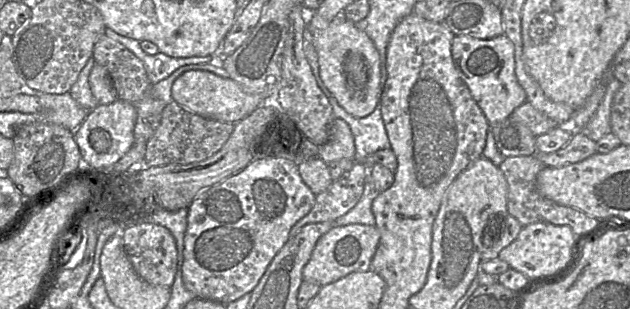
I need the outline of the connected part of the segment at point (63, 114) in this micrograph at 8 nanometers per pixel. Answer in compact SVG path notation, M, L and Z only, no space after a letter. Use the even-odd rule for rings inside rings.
M23 84L20 88L20 93L35 96L39 99L42 105L41 115L32 115L37 116L39 118L37 120L45 120L49 123L60 125L70 131L75 131L84 121L89 112L72 98L70 92L64 94L47 94L34 90L28 85Z

